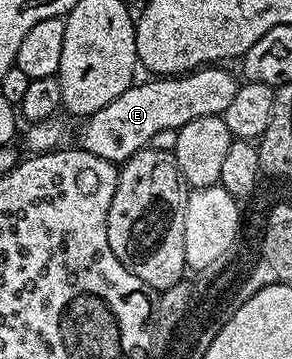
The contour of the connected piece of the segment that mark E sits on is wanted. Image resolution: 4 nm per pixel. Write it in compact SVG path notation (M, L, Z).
M209 65L189 71L186 75L152 77L149 83L137 82L128 87L126 93L122 93L122 97L114 97L106 109L98 109L98 113L87 116L81 122L84 124L80 127L79 150L123 165L134 153L149 146L162 129L179 131L182 125L198 117L223 116L226 105L234 101L238 79L222 68L220 65Z

